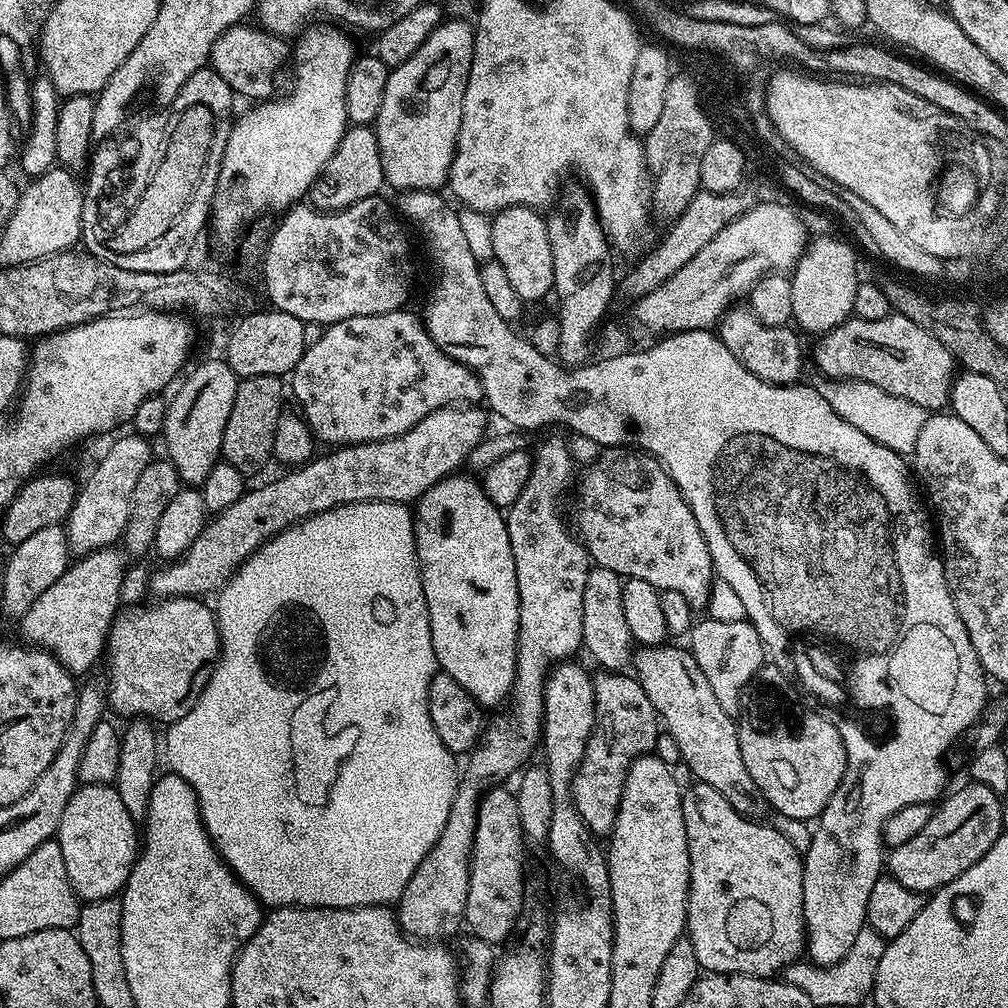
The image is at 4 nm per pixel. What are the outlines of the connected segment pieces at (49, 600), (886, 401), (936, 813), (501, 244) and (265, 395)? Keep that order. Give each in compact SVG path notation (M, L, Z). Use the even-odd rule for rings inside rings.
M115 547L102 548L98 552L90 552L79 557L77 562L69 563L68 569L26 610L24 616L19 617L20 632L27 643L50 650L52 655L60 661L65 670L73 674L88 672L96 663L101 663L106 652L108 632L112 628L112 620L121 607L120 591L124 588L124 560L125 557Z
M820 378L815 381L815 388L830 402L834 414L850 426L855 426L866 434L866 438L874 438L882 446L894 450L899 456L908 458L915 453L918 434L922 426L926 426L929 413L922 406L910 402L906 398L898 398L894 394L886 394L886 390L878 390L870 382L861 380L833 380Z
M968 782L965 788L947 796L935 805L930 822L922 826L919 834L914 834L910 842L902 842L902 846L887 853L887 871L893 880L906 886L906 890L931 894L937 888L945 888L954 882L954 878L977 864L1005 831L1004 808L1000 805L1002 796L990 790L990 786Z
M525 204L503 208L501 212L495 213L491 217L492 221L492 241L494 242L494 260L506 270L510 286L514 286L514 294L522 302L528 300L540 300L544 295L552 292L554 282L554 264L550 254L550 238L548 237L548 226L545 217L535 208L527 208Z
M246 376L240 380L238 394L234 396L234 410L230 410L230 422L226 422L226 434L220 447L223 459L239 472L251 474L273 459L274 430L278 430L278 418L285 411L286 384L278 376Z

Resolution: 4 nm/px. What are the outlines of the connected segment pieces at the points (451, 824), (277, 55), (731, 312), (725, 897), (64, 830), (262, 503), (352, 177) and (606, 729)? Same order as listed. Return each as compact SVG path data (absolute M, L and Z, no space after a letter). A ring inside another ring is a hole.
M563 435L546 437L534 448L526 490L518 494L518 502L506 512L520 603L514 682L503 709L505 712L493 720L491 717L479 744L467 757L468 765L465 768L463 765L442 834L438 834L436 845L422 858L400 895L400 909L397 907L394 915L404 935L417 942L440 942L445 939L443 936L452 936L462 928L480 800L488 789L503 785L507 776L515 777L521 765L528 762L523 760L530 759L535 748L537 751L542 740L544 684L548 673L557 662L575 657L572 655L581 651L584 642L582 590L586 588L590 557L573 529L564 525L564 516L560 513L560 499L574 484L572 468L574 461L567 439Z
M241 22L228 28L220 35L214 42L212 47L212 54L210 57L210 67L214 69L218 74L222 74L224 81L232 88L233 93L237 97L245 96L246 99L252 100L248 102L263 102L273 95L272 87L276 84L276 71L284 64L284 59L289 59L290 48L288 48L283 39L278 36L272 35L270 32L264 31L259 26L253 26L253 28L247 28L247 23Z
M744 306L729 308L718 321L718 335L726 350L730 350L730 354L750 370L750 374L771 384L795 384L801 379L806 352L800 349L800 340L790 329L788 326L766 326Z
M697 783L683 793L686 838L690 850L690 882L688 883L687 939L694 946L701 969L705 973L733 972L747 976L775 977L788 964L801 959L806 948L801 853L768 824L755 824L755 819L742 816L718 790Z
M83 784L77 787L76 792L70 798L70 802L66 802L66 810L62 810L62 822L58 826L55 839L62 846L62 858L66 861L66 874L72 883L72 889L76 891L77 897L81 901L90 900L110 900L119 897L124 890L124 883L130 878L130 870L136 865L136 857L138 855L138 838L136 842L137 821L133 820L130 810L126 810L126 805L122 803L122 798L118 798L115 787L112 784Z
M453 406L450 408L439 408L434 410L430 414L426 414L426 418L422 418L422 422L418 422L414 426L410 426L410 430L406 430L406 434L398 434L394 438L389 440L379 440L378 442L370 442L369 444L346 444L337 447L329 456L323 456L323 454L317 455L315 458L308 461L307 464L295 469L285 471L285 476L280 476L277 480L272 480L269 484L264 484L261 488L249 487L242 498L238 498L238 502L234 502L234 506L230 506L226 510L215 513L205 523L202 534L198 534L198 538L190 546L190 550L186 550L183 556L180 556L177 560L165 563L164 568L160 568L152 576L152 592L153 597L156 598L171 598L174 596L195 596L197 598L207 597L207 592L211 594L219 593L220 589L227 584L228 579L235 574L236 570L249 560L253 554L255 554L267 540L271 540L273 536L278 532L285 532L292 524L298 524L300 521L305 520L308 516L316 516L320 512L325 512L331 508L337 508L343 504L353 504L354 502L366 502L367 500L385 500L386 502L394 502L395 504L411 505L413 502L420 499L422 494L426 494L426 490L430 490L430 486L437 484L439 480L445 480L446 477L453 475L457 470L465 467L470 450L474 450L474 446L478 446L478 442L484 439L488 428L488 416L489 413L480 406Z
M349 126L342 134L342 142L338 142L338 150L334 150L330 162L312 184L307 199L319 212L341 212L354 206L354 202L362 202L362 198L381 195L385 184L375 131L368 126Z
M600 670L597 673L592 681L596 726L572 779L572 801L592 835L608 838L622 802L626 774L637 758L655 749L656 740L662 734L662 724L635 675L624 676L628 674L620 670Z

